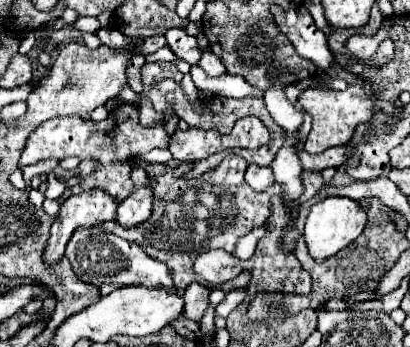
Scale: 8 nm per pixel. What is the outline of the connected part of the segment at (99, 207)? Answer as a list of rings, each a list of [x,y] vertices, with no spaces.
[[[100,187],[68,197],[62,203],[52,223],[50,241],[44,253],[46,263],[52,265],[60,261],[60,257],[64,255],[66,243],[70,239],[70,233],[74,233],[76,227],[90,227],[90,225],[100,225],[108,219],[116,219],[116,209],[118,209],[116,199]]]

